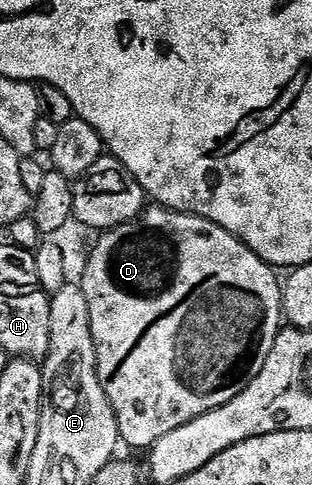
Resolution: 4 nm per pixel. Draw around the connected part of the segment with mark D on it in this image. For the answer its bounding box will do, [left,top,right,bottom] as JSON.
[79,205,283,449]

